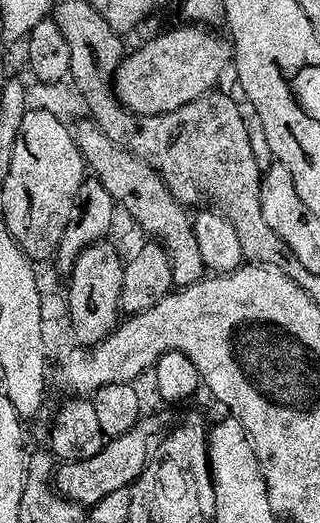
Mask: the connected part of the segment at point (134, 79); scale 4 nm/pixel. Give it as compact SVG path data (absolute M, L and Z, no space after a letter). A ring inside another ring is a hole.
M195 23L183 27L185 29L176 29L146 42L133 53L131 50L120 62L114 78L114 92L130 113L148 117L178 111L213 92L224 72L233 68L234 50L227 36L219 37L216 34L219 32Z

